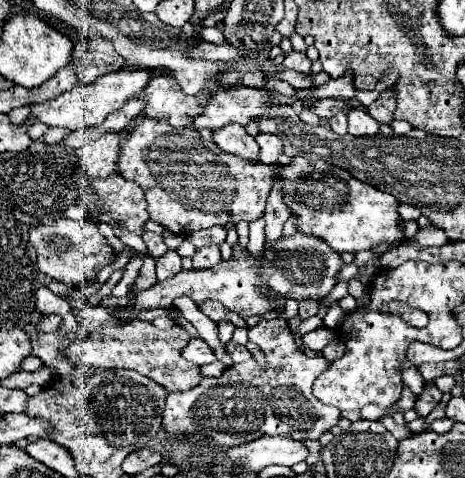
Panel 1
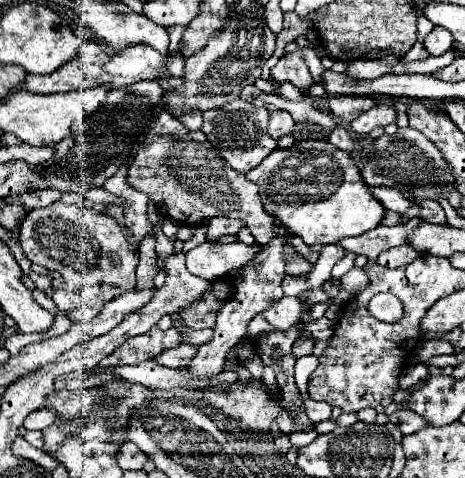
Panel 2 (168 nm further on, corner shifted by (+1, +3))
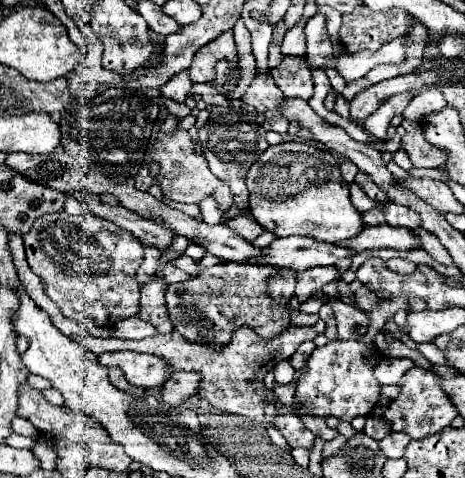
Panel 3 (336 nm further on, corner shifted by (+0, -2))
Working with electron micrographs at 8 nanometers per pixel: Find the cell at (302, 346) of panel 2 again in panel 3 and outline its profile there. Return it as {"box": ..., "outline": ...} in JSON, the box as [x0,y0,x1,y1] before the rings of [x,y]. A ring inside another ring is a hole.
{"box":[274,359,294,385],"outline":[[[284,359],[274,367],[274,385],[288,385],[294,379],[294,367],[290,365],[290,359]]]}

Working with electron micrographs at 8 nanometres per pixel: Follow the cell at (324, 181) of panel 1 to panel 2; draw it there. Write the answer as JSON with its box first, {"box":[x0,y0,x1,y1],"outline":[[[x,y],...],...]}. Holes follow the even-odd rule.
{"box":[247,140,387,246],"outline":[[[301,140],[287,150],[275,150],[247,178],[259,186],[265,212],[309,246],[337,244],[343,238],[373,230],[383,222],[387,212],[373,198],[351,154],[323,140]]]}

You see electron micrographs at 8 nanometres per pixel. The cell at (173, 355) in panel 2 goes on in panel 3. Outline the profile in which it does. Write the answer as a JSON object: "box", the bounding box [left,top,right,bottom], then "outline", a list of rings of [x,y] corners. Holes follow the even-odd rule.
{"box":[96,351,168,387],"outline":[[[104,351],[96,355],[96,359],[102,367],[120,367],[126,381],[132,385],[160,387],[168,379],[166,363],[154,355],[134,351]]]}

